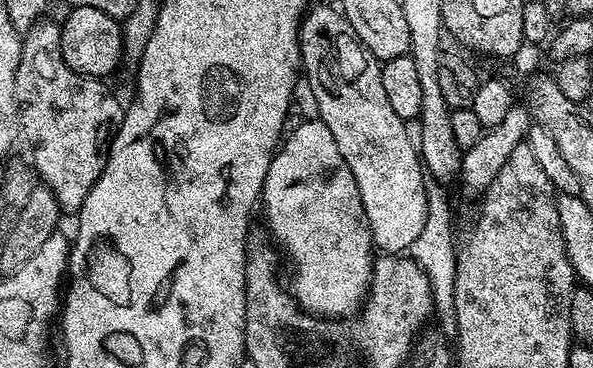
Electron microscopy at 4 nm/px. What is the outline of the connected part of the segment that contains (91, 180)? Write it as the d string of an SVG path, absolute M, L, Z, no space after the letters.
M38 20L31 27L30 30L25 32L22 39L22 55L20 56L20 64L16 68L16 100L18 101L18 116L20 119L20 130L26 138L30 141L30 154L34 157L32 161L33 169L36 171L37 177L40 179L41 185L47 186L58 201L59 211L77 212L82 207L84 200L88 196L88 192L92 192L92 188L96 184L98 177L104 172L106 167L106 156L110 152L110 140L114 136L115 130L118 129L118 125L122 123L122 116L124 113L123 103L118 103L118 98L109 90L105 85L107 84L101 78L86 78L83 74L77 74L75 70L69 70L66 67L66 61L62 55L62 49L60 48L60 36L62 35L62 27L57 21L55 22L43 22Z

